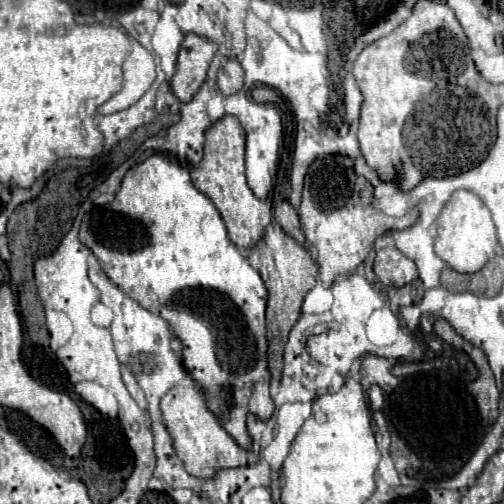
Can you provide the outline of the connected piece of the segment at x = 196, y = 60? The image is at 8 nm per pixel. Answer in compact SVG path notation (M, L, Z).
M186 34L180 54L176 60L176 72L170 80L172 92L180 102L190 102L206 80L206 72L212 56L216 54L218 44L212 40L200 38L196 34Z

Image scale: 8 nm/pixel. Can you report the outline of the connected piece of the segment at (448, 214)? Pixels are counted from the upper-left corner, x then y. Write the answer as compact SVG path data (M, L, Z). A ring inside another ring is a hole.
M454 192L436 222L436 254L456 272L472 274L478 272L490 258L494 258L496 246L496 226L492 224L492 214L482 200L472 192Z

